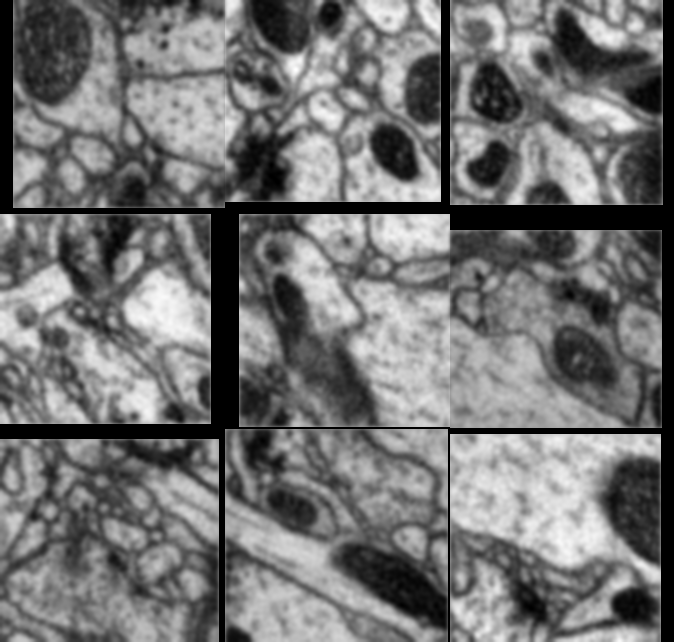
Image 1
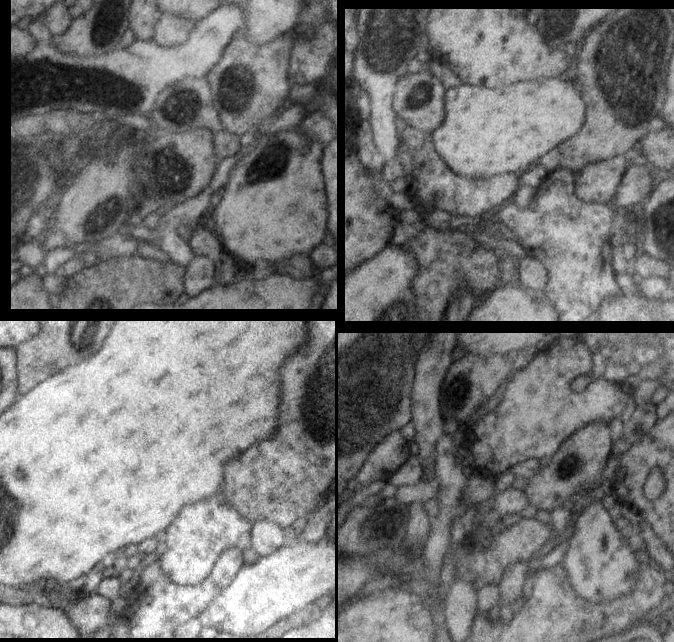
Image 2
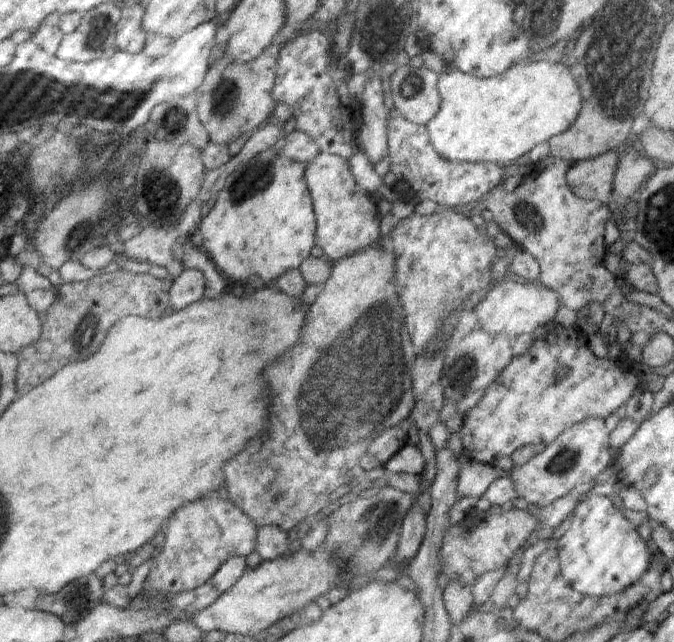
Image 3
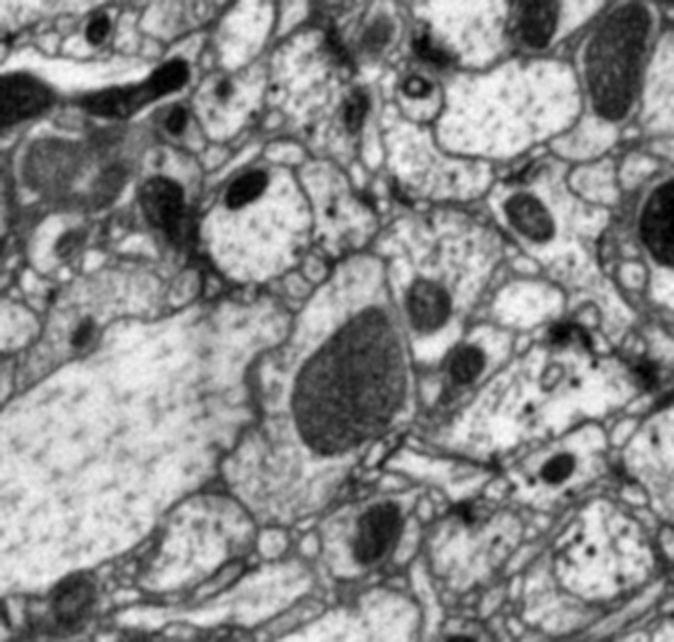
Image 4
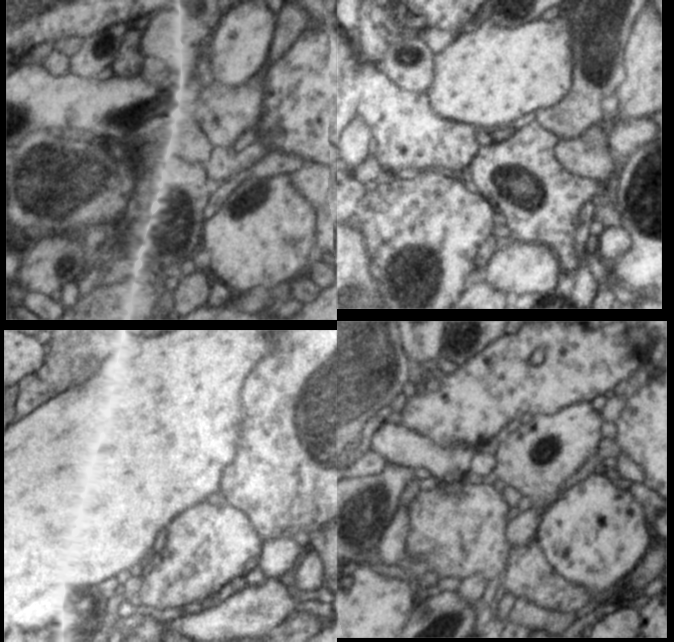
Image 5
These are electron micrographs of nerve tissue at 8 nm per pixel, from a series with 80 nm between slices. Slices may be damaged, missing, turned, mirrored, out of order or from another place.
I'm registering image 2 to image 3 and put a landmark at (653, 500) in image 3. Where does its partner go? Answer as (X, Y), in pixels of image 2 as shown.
(654, 512)

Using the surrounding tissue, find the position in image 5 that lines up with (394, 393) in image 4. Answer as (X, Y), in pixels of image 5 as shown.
(387, 370)

